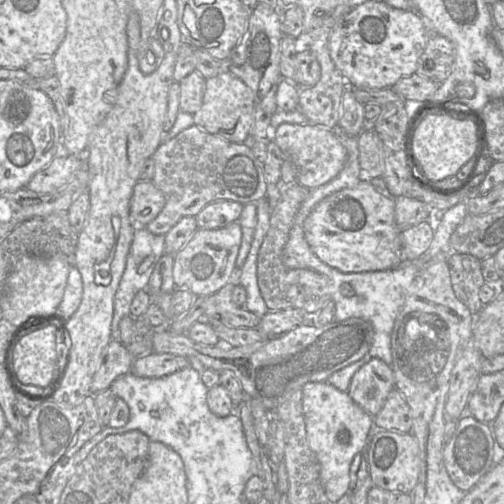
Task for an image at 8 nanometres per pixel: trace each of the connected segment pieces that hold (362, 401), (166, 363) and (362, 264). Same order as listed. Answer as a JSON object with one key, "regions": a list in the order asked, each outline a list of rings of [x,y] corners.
{"regions":[[[[372,358],[353,375],[347,393],[360,408],[374,417],[393,389],[392,368],[378,358]]],[[[152,352],[135,358],[131,373],[143,378],[160,378],[186,367],[192,367],[186,357]]],[[[362,180],[358,185],[351,188],[345,188],[337,191],[318,202],[312,209],[310,214],[303,222],[303,230],[307,243],[314,254],[325,264],[344,273],[359,273],[367,271],[388,270],[396,267],[402,262],[401,259],[401,244],[400,232],[395,222],[395,199],[394,197],[387,197],[378,192],[369,182],[369,180]]]]}

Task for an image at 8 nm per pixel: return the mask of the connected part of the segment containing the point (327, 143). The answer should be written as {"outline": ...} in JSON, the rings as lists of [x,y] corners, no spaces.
{"outline":[[[283,123],[275,129],[273,141],[281,149],[285,160],[294,167],[296,181],[308,189],[319,187],[332,180],[347,161],[347,151],[338,137],[332,129],[322,125]]]}

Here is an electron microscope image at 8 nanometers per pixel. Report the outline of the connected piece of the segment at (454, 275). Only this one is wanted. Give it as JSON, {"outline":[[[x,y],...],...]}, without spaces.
{"outline":[[[452,253],[447,263],[455,296],[473,315],[477,315],[483,308],[479,291],[485,284],[481,260],[470,254]]]}

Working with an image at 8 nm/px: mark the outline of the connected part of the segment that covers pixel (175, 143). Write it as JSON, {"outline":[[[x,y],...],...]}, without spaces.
{"outline":[[[192,125],[170,141],[161,143],[151,157],[154,161],[154,177],[151,181],[165,196],[164,208],[146,225],[155,235],[165,235],[183,217],[195,216],[211,202],[225,199],[244,205],[267,195],[268,184],[264,176],[263,163],[255,157],[249,142],[233,143]]]}

